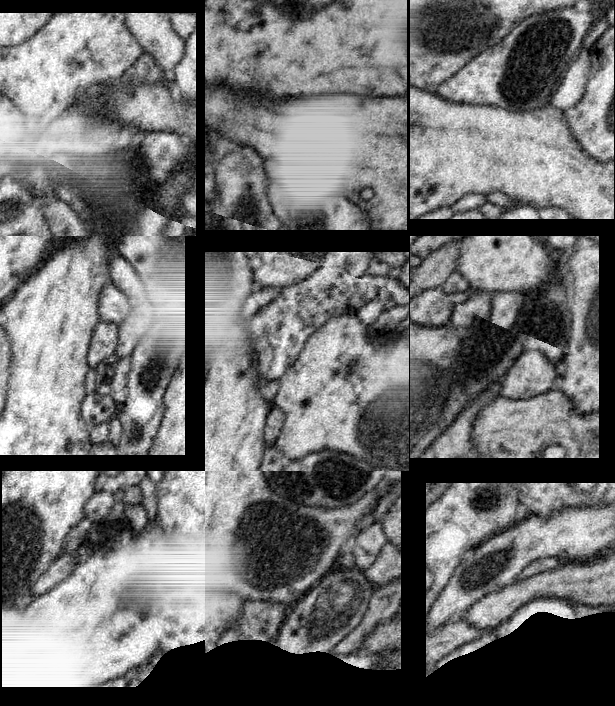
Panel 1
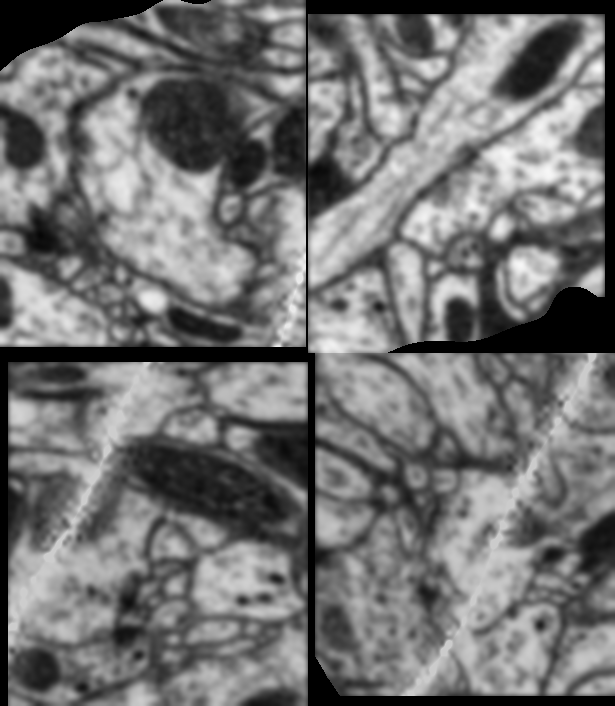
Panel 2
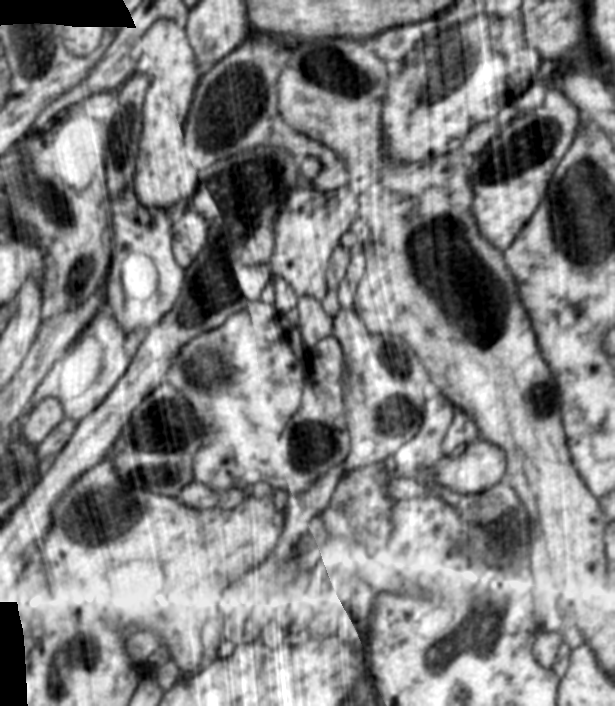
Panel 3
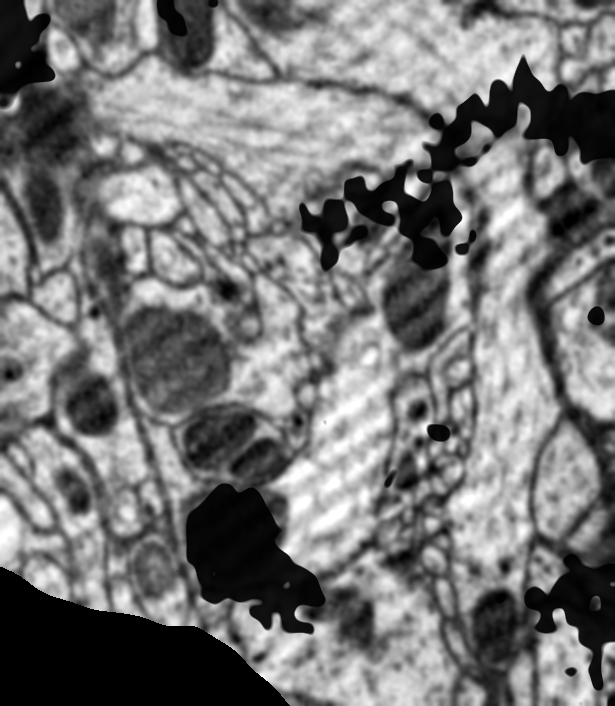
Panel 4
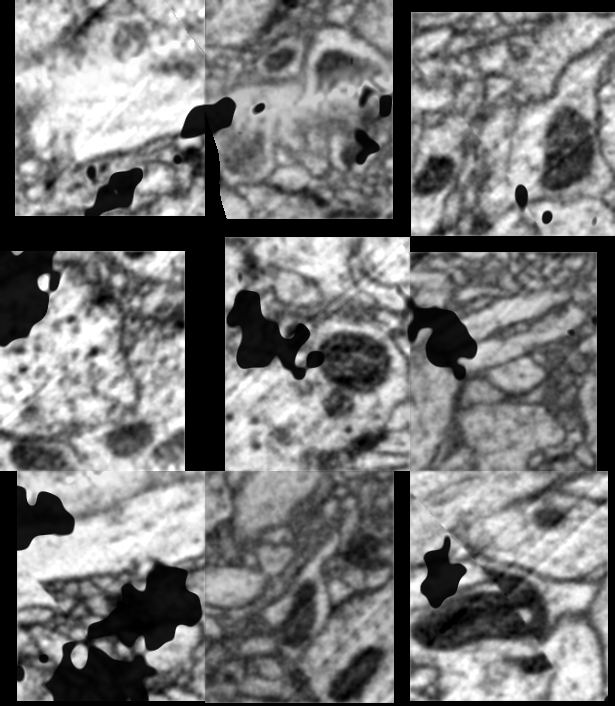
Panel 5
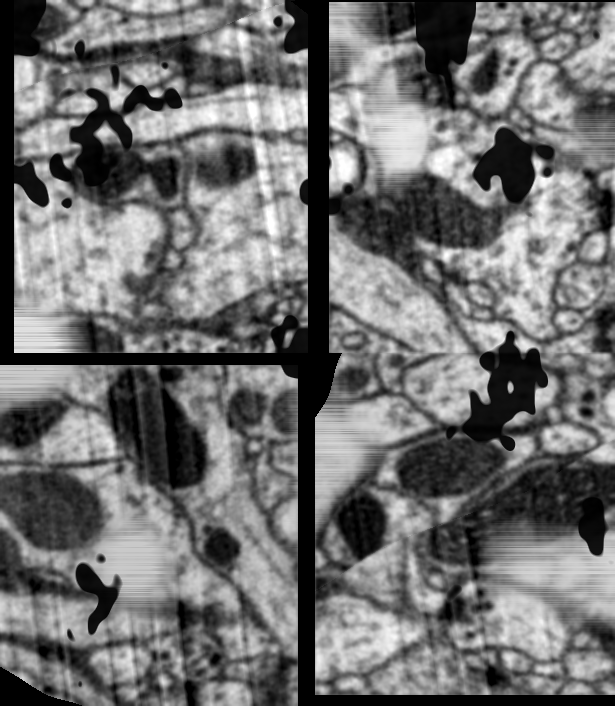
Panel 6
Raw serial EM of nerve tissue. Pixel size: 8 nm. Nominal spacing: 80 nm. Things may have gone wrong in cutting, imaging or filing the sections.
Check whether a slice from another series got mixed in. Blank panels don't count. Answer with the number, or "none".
5

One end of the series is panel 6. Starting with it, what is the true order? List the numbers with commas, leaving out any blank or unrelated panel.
6, 3, 2, 1, 4

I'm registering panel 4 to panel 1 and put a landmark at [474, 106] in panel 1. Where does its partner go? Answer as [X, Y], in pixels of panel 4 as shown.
[229, 78]

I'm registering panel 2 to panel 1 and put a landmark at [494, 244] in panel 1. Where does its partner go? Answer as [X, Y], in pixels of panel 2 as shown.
[250, 589]

